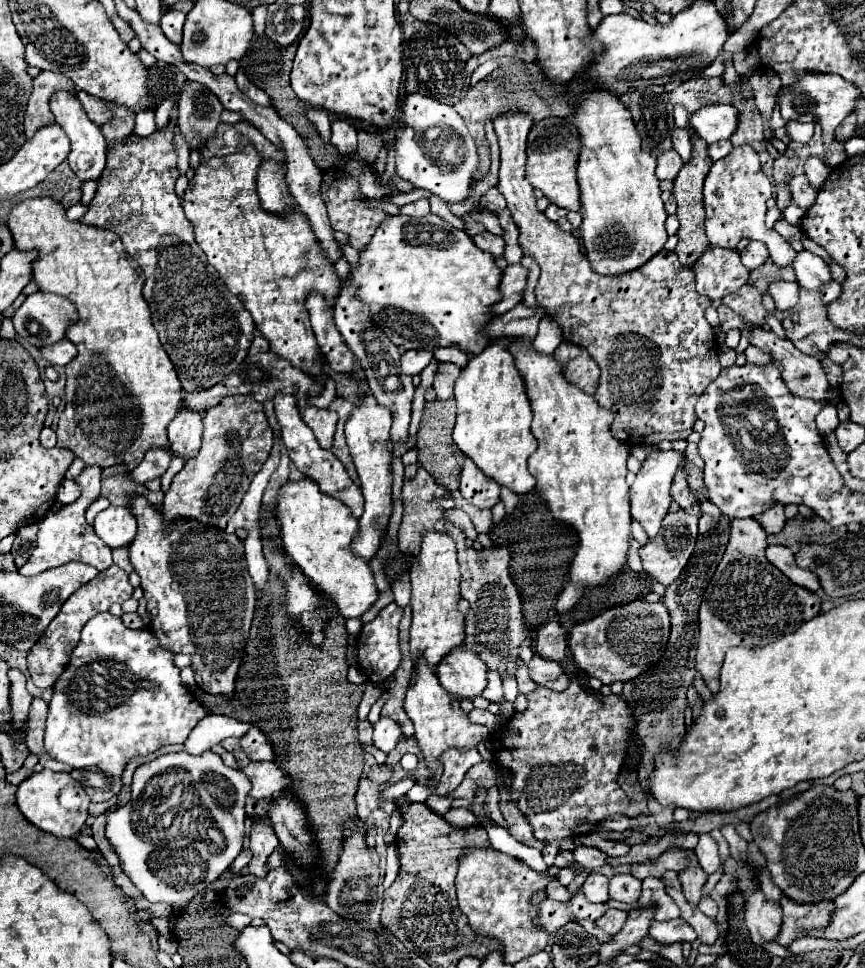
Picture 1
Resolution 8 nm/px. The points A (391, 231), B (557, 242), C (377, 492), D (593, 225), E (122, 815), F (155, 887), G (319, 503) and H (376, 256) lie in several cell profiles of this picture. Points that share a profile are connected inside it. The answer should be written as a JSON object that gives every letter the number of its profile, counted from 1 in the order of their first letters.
{"A":1,"B":2,"C":3,"D":4,"E":5,"F":5,"G":6,"H":1}

